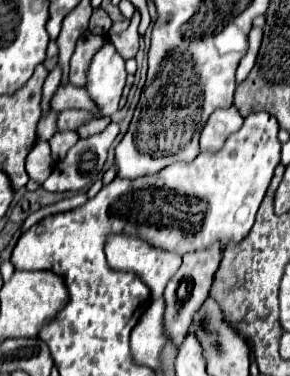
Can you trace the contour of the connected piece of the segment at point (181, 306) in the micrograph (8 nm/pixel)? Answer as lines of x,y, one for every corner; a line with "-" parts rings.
210,245
204,251
186,253
180,269
168,281
168,287
166,287
166,293
164,293
164,299
166,299
164,327
166,327
166,333
174,341
176,347
180,347
182,341
186,339
186,329
192,323
192,315
200,309
200,305
204,303
204,299
210,295
210,287
212,287
216,271
218,271
220,259
222,259
222,245

